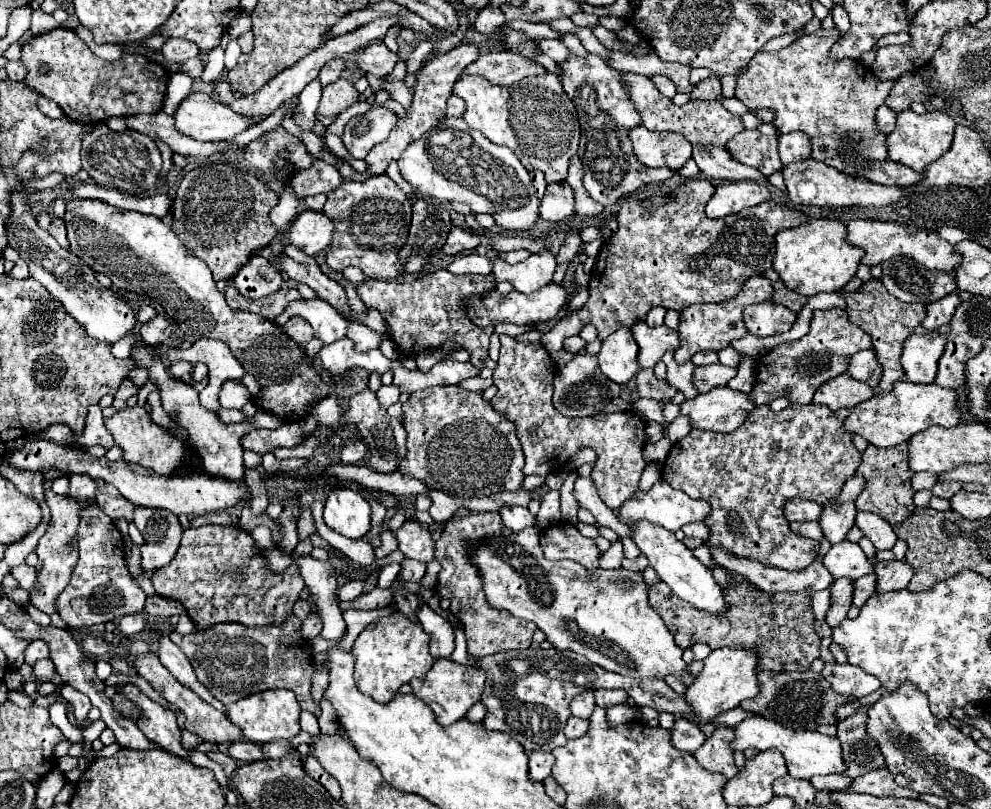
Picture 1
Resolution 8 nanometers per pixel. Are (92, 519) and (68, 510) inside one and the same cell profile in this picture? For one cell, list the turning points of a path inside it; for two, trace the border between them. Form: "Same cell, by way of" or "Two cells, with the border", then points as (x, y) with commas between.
Two cells, with the border (61, 593), (69, 585), (73, 570), (79, 559), (77, 530), (81, 523), (82, 513), (84, 509), (92, 506), (93, 501)

